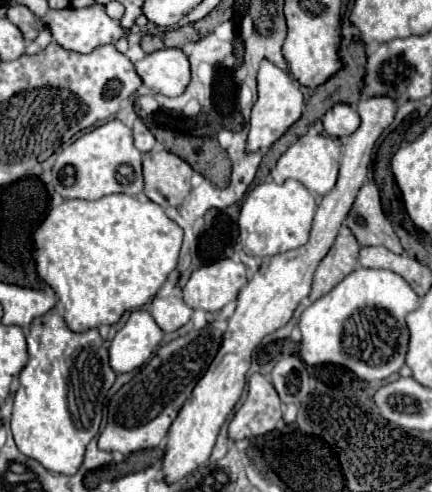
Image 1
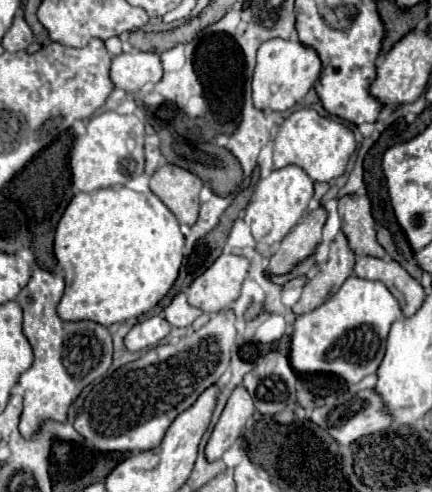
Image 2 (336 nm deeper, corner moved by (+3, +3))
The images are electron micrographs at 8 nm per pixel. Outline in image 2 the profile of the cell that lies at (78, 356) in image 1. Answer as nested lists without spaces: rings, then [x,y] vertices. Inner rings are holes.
[[[34,266],[30,282],[16,298],[24,310],[24,336],[34,350],[34,364],[20,376],[20,386],[24,388],[24,410],[18,430],[26,440],[38,434],[46,420],[66,422],[70,404],[112,364],[112,336],[108,328],[96,322],[64,322],[58,318],[56,308],[63,293],[62,276]]]

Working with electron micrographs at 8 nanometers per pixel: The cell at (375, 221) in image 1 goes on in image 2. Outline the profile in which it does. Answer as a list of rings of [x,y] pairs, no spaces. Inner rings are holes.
[[[342,196],[338,200],[338,212],[342,218],[342,232],[354,254],[386,258],[386,250],[376,240],[368,196]]]

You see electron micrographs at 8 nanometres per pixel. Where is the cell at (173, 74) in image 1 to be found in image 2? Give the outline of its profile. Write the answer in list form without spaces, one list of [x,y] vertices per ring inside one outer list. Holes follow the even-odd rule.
[[[132,50],[130,54],[118,54],[112,58],[110,78],[116,88],[126,92],[138,92],[144,84],[162,80],[162,62],[156,52]]]

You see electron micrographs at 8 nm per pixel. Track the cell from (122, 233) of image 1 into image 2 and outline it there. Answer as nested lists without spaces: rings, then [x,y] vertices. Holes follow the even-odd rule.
[[[126,186],[74,194],[54,236],[54,256],[66,280],[58,316],[66,322],[92,320],[102,326],[142,316],[168,294],[178,278],[182,248],[180,224],[156,194],[134,192]]]

